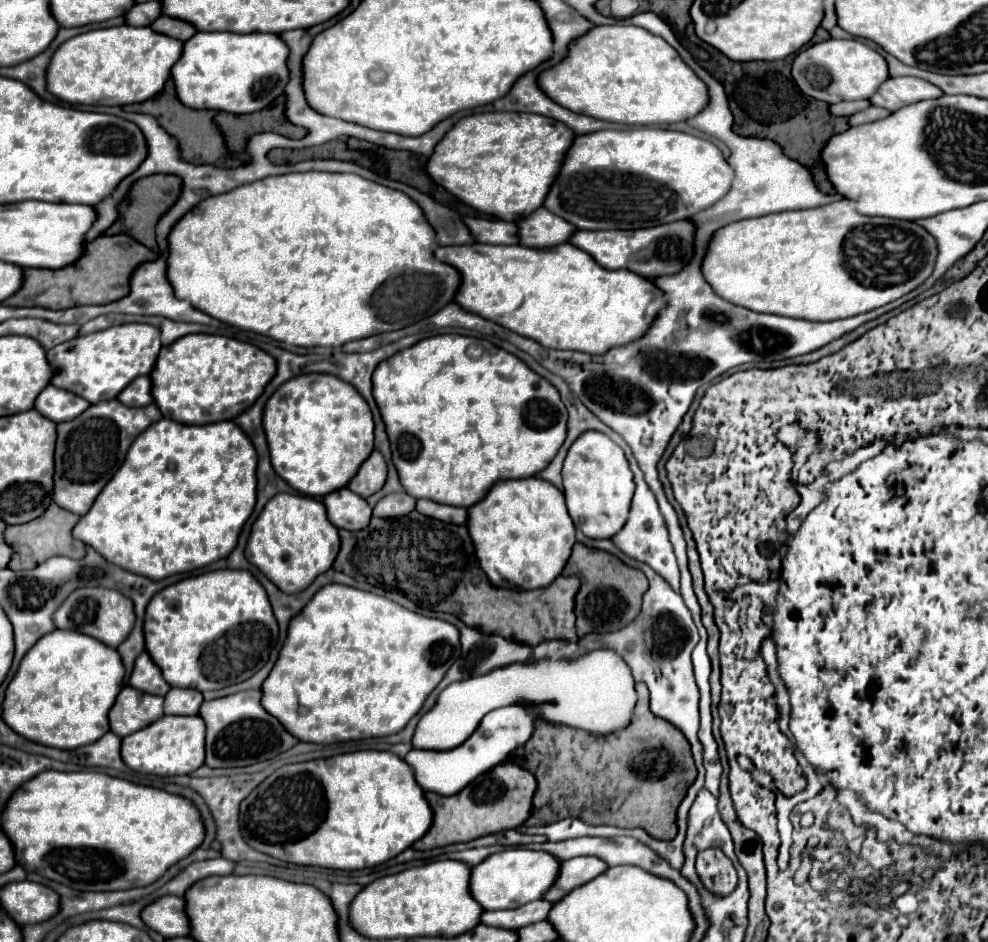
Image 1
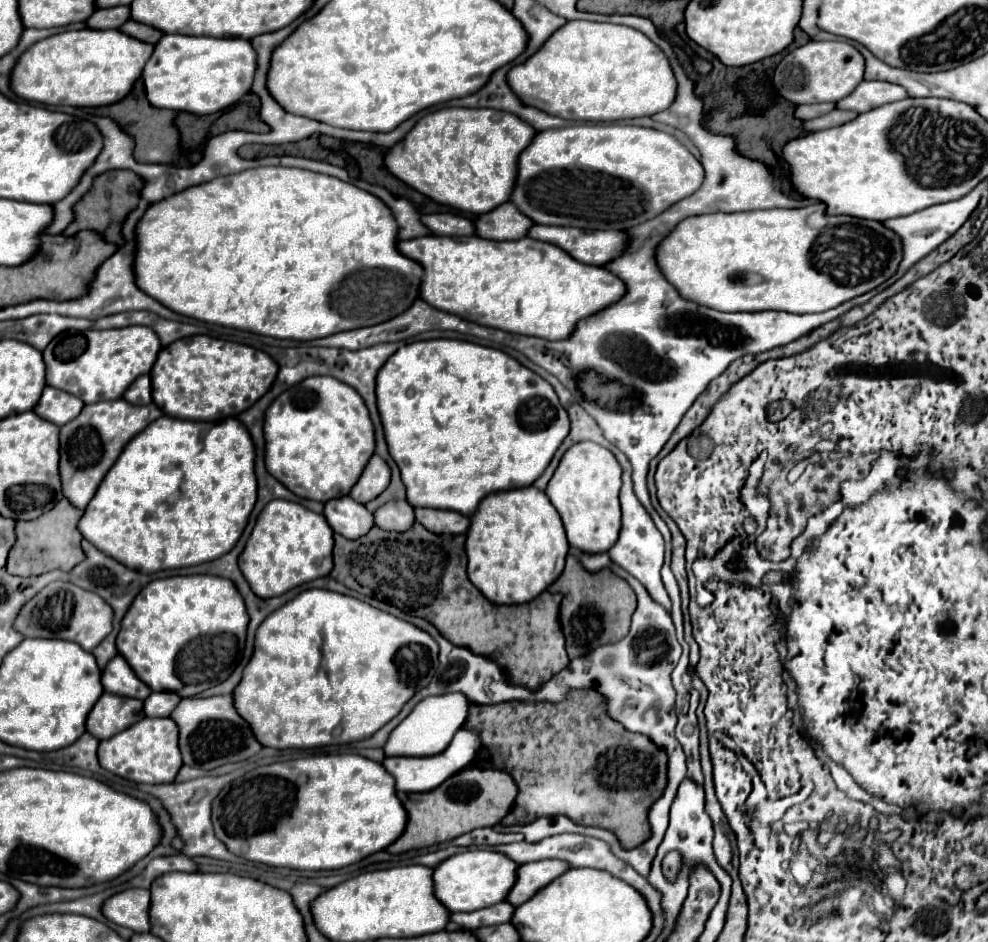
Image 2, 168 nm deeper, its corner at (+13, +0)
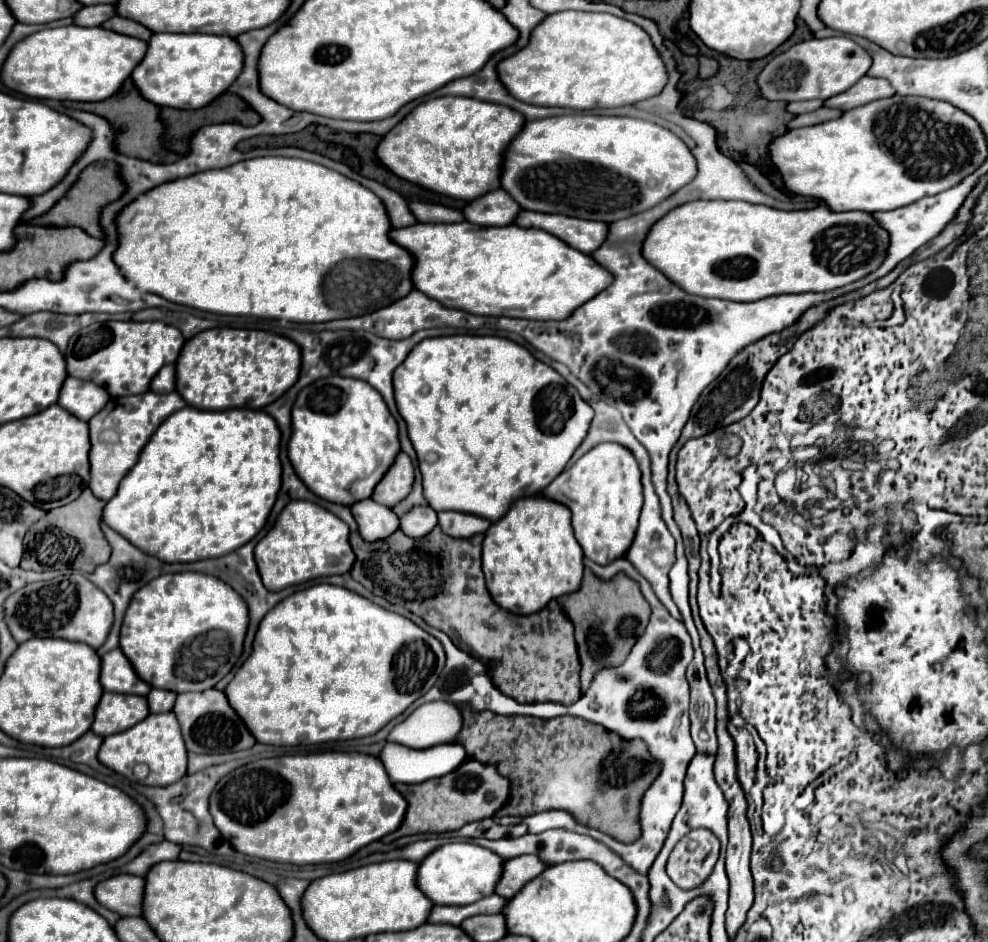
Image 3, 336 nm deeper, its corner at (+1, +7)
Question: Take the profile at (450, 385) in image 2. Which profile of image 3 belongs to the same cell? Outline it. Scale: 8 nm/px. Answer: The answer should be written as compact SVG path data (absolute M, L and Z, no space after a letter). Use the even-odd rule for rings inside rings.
M449 335L449 337L425 339L425 341L421 341L421 345L415 345L413 351L409 353L409 357L397 367L397 373L393 375L393 385L395 385L395 401L399 407L399 413L407 423L409 439L417 451L417 457L419 457L419 469L423 473L423 489L425 489L427 503L435 511L471 513L471 515L485 517L491 523L499 521L515 501L523 499L525 491L527 491L527 497L537 495L565 469L567 461L571 459L575 449L585 439L585 435L591 427L591 419L595 415L591 405L587 401L583 401L581 395L577 393L577 389L573 385L569 385L553 367L537 361L525 347L521 347L509 339L503 339L503 337Z

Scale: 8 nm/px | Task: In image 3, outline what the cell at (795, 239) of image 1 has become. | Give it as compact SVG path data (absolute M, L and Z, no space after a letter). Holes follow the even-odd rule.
M689 201L651 225L643 241L643 257L671 283L691 295L729 301L759 301L771 295L831 291L875 271L885 259L889 235L869 213L835 213L829 207L779 211L745 201Z

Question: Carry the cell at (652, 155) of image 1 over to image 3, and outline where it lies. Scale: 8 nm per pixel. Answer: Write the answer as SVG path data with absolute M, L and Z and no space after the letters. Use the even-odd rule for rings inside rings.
M557 115L535 121L525 121L517 137L511 139L503 153L501 189L505 189L521 209L541 213L565 213L579 219L617 221L631 217L643 209L651 209L665 197L681 189L697 173L687 145L669 129L633 117L607 117L607 115Z

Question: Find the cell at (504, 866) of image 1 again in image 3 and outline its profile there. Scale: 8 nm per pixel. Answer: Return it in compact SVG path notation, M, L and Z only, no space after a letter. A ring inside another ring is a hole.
M449 843L437 847L419 863L417 887L435 905L469 905L477 901L477 897L493 893L497 873L501 873L501 859L495 857L495 853L489 853L489 849L473 843Z

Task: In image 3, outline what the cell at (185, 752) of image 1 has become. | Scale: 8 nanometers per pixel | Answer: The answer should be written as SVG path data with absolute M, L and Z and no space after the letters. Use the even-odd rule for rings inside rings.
M173 711L161 715L147 715L141 723L133 725L131 729L105 737L97 759L101 765L127 777L129 781L133 781L133 767L137 763L145 763L149 767L149 775L143 781L143 785L153 787L165 787L169 783L175 783L187 773L187 749L181 741L181 729Z

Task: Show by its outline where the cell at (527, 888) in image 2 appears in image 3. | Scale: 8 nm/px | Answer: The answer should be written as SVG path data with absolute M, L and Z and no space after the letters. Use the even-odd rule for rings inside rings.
M529 855L505 859L503 873L495 885L495 893L511 899L527 881L541 875L541 871L545 871L545 867L547 865L541 865L541 861L537 861L537 857L529 857Z

